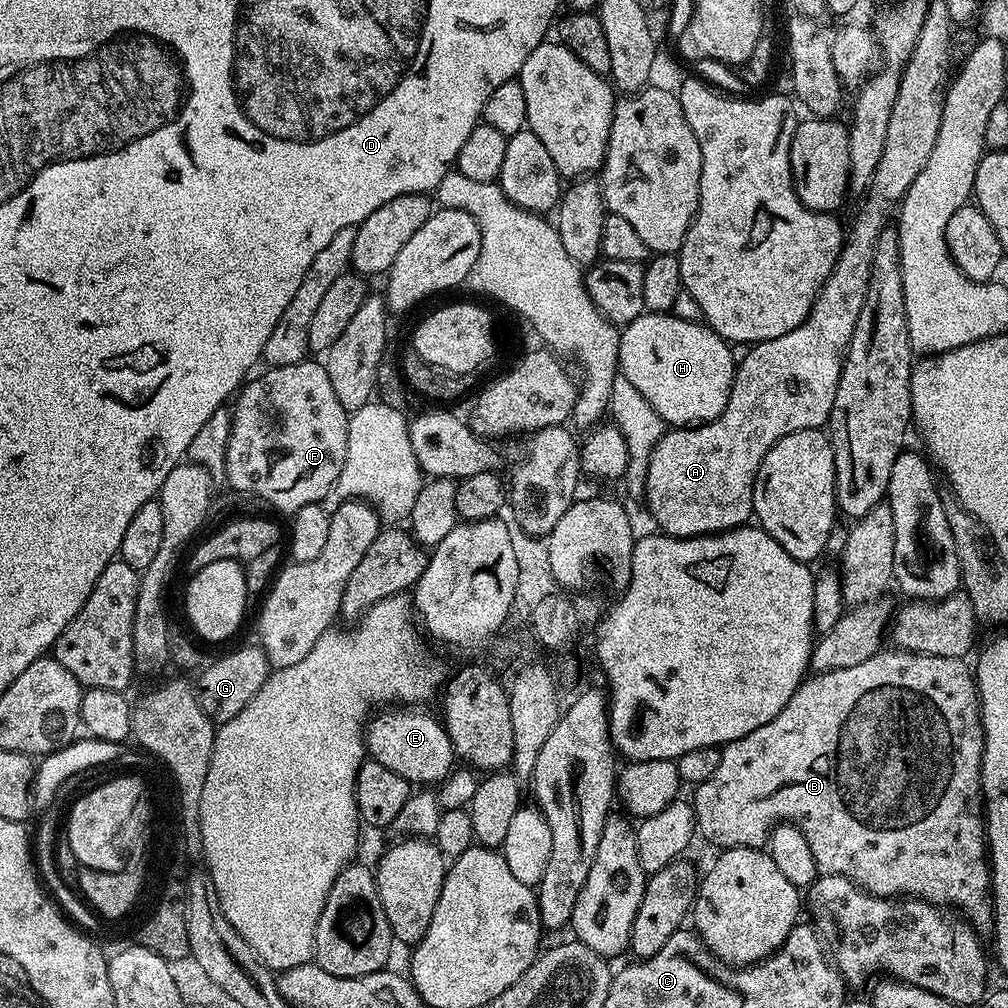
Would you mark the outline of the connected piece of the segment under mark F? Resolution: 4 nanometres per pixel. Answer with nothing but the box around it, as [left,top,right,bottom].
[224,358,349,514]

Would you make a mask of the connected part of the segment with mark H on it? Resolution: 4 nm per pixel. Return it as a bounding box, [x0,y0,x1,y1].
[619,312,736,426]

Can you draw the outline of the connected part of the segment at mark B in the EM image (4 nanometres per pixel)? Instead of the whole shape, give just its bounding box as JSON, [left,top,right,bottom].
[690,650,994,933]

